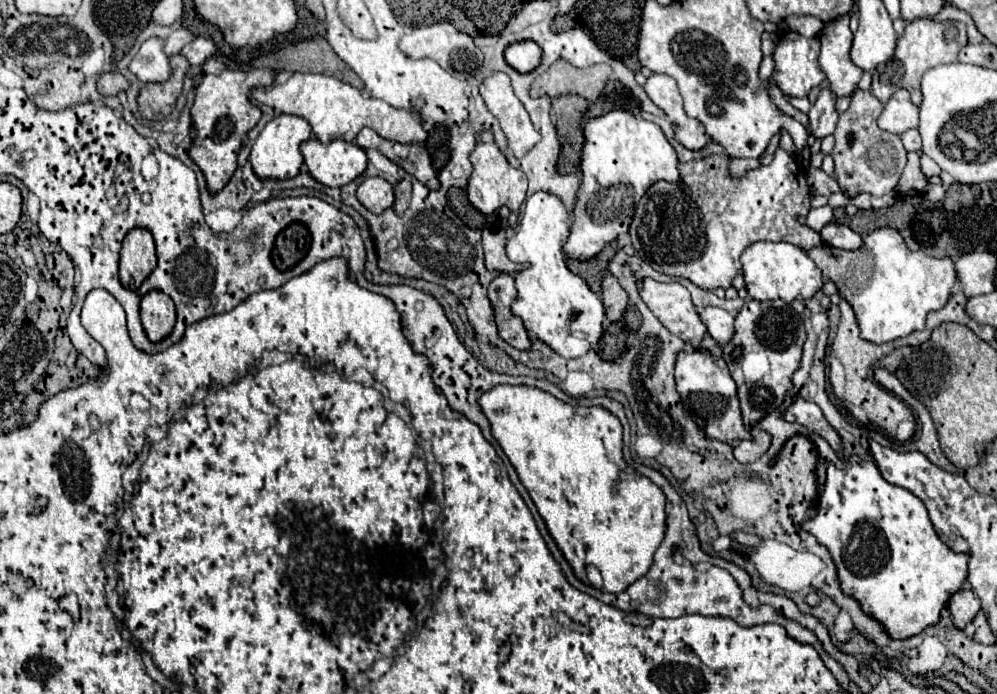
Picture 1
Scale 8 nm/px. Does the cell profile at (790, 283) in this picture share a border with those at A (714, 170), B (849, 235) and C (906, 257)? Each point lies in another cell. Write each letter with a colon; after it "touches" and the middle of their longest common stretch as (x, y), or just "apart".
A: touches (768, 241)
B: apart
C: touches (815, 265)

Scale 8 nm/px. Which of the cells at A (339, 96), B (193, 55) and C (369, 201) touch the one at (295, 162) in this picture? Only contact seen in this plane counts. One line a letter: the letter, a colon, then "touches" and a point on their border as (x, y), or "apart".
A: touches (299, 117)
B: apart
C: apart

